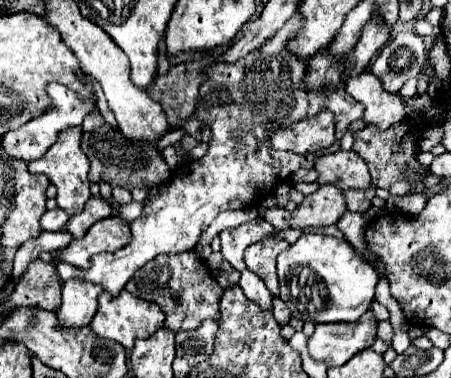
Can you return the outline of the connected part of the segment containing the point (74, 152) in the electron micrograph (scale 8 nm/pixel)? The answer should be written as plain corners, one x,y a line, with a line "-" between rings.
72,126
64,132
60,132
56,144
40,160
34,160
34,162
28,164
30,172
42,172
50,178
50,182
58,188
58,196
56,196
58,206
64,212
68,212
70,216
84,210
84,204
90,198
90,180
88,180
90,164
88,164
88,156
84,156
84,152
80,148
80,136
82,136
80,126

